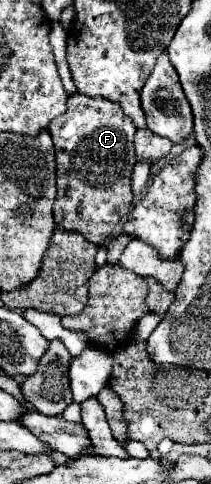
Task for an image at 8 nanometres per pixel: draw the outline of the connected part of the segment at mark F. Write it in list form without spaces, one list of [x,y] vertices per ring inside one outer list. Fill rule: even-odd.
[[[75,92],[67,100],[67,112],[57,116],[49,124],[49,130],[57,156],[55,224],[83,234],[93,244],[103,244],[133,202],[131,174],[137,162],[133,146],[137,128],[117,102],[87,98]]]

